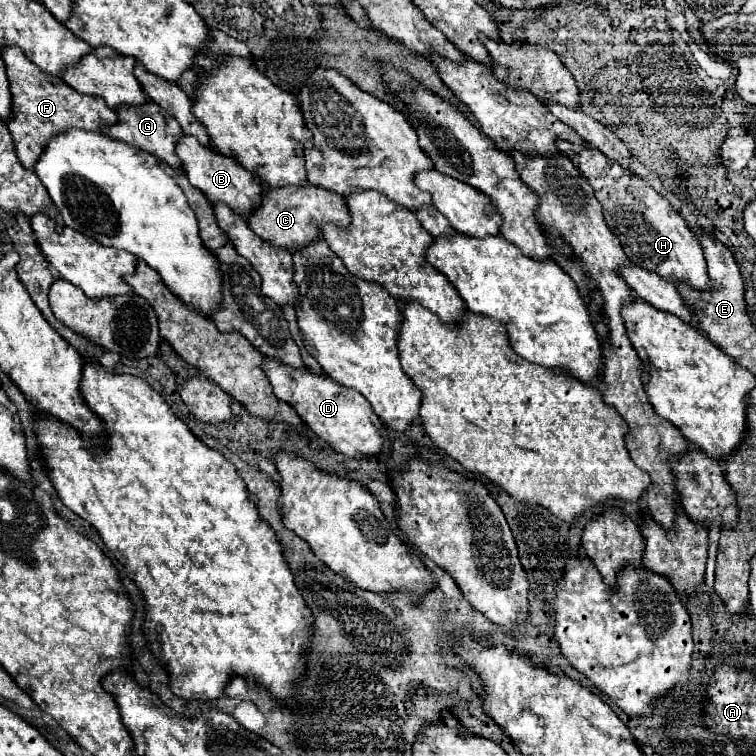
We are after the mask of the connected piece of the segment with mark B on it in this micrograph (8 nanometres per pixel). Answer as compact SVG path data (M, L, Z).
M183 134L177 144L175 144L175 152L185 168L185 174L189 178L189 182L199 188L211 202L223 202L227 204L231 210L249 216L253 208L259 206L261 202L261 184L255 180L255 176L251 172L247 172L237 160L219 154L215 148L211 146L203 146L199 144L193 136Z

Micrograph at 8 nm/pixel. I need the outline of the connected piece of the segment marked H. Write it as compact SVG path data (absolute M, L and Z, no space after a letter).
M557 140L557 148L561 154L571 158L571 162L593 186L595 198L603 206L603 216L609 230L619 238L627 258L633 264L647 268L667 278L669 282L689 282L693 288L699 290L711 288L699 240L687 228L687 222L681 218L681 214L675 212L673 206L659 192L655 192L641 176L623 170L619 164L603 156L593 146L579 146L567 140Z

